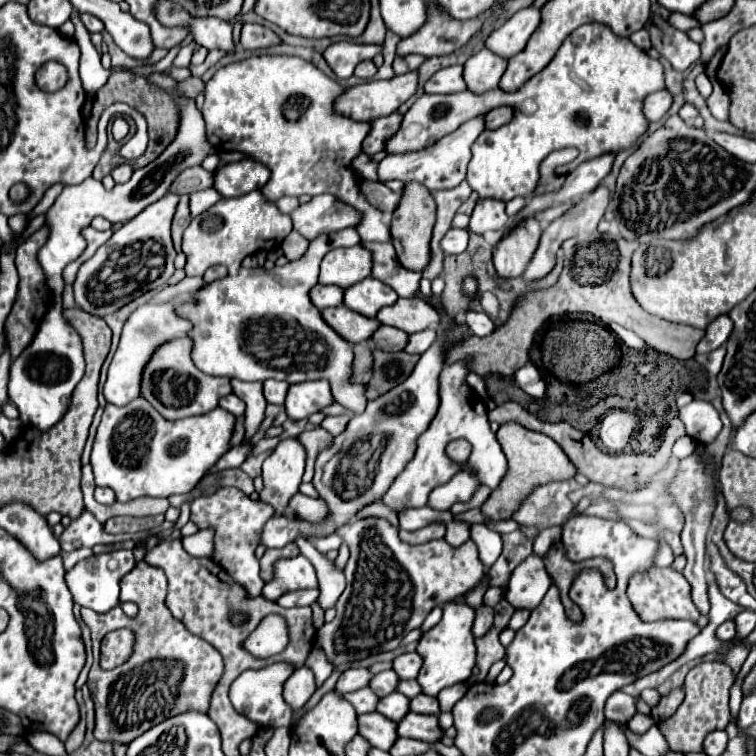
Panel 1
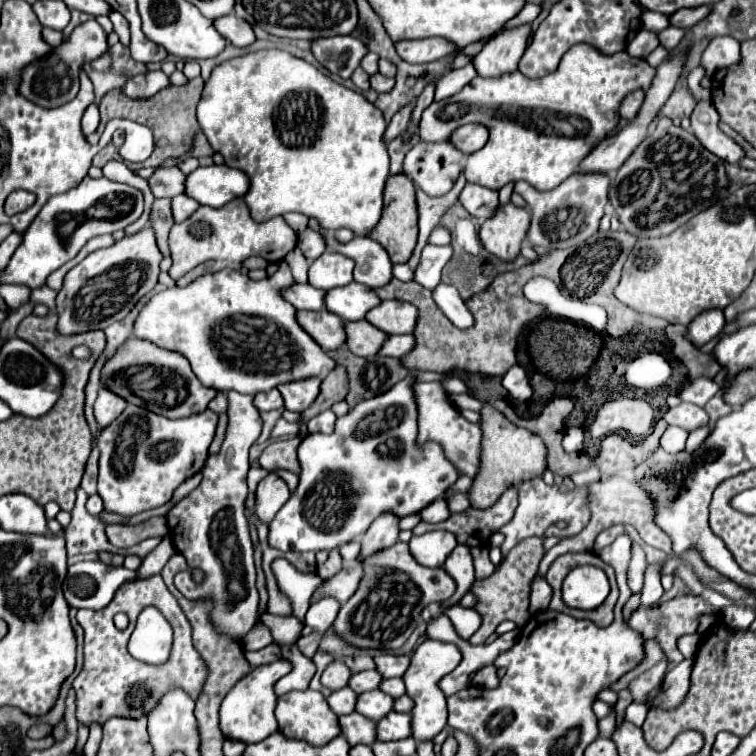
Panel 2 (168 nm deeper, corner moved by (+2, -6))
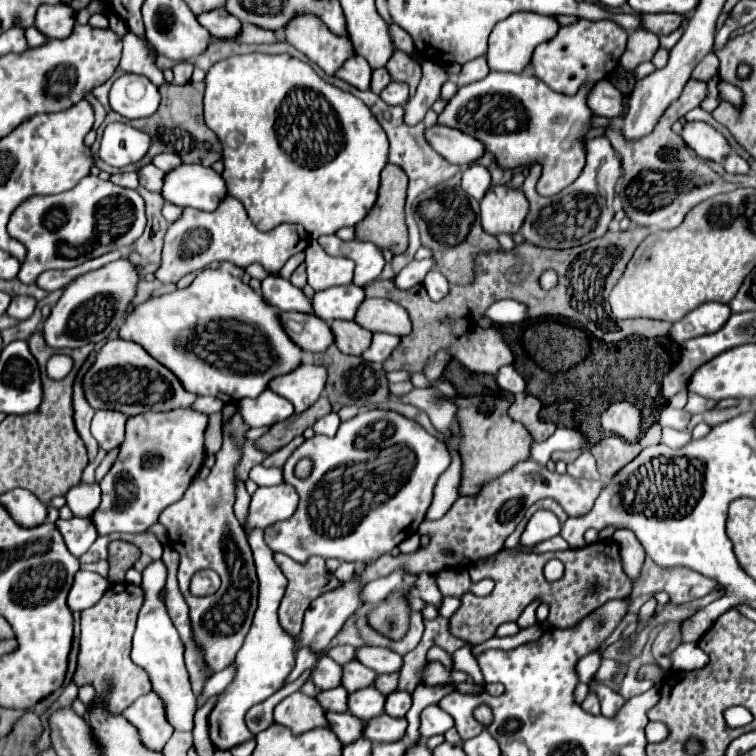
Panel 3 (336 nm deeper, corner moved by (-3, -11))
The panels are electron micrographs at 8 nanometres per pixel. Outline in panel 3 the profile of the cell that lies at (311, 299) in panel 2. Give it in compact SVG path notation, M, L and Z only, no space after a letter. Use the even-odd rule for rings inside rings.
M267 276L263 282L261 282L261 290L263 290L263 298L277 306L281 312L289 312L289 310L295 310L295 312L313 312L313 306L311 306L311 300L303 294L301 288L295 288L289 280L281 278L281 276Z

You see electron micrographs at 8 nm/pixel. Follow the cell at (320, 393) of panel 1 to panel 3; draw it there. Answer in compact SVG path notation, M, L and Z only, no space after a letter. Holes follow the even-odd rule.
M301 364L301 368L293 370L289 376L279 376L277 380L271 380L269 388L279 396L287 398L295 406L295 412L301 414L317 402L323 392L325 380L327 372L323 366Z

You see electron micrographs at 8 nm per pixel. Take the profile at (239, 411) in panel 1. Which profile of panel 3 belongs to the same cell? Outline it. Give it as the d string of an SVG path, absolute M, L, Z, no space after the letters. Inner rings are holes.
M199 396L197 402L193 404L193 410L199 410L203 414L215 414L215 412L223 412L225 404L217 398L211 398L211 396Z

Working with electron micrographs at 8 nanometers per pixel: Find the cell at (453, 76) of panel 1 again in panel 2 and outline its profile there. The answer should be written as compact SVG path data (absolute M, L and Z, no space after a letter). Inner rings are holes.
M468 63L466 67L462 69L456 69L456 71L450 71L446 75L442 75L436 83L436 95L434 95L434 101L440 101L440 99L448 99L452 95L456 95L464 85L468 85L474 77L476 77L476 69L472 63Z

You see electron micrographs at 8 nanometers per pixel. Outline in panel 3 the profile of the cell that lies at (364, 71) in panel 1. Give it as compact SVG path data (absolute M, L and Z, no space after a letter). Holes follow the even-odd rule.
M391 82L383 92L381 92L381 98L387 102L387 104L393 104L393 106L405 106L407 98L409 98L409 86L407 84L401 84L401 82Z

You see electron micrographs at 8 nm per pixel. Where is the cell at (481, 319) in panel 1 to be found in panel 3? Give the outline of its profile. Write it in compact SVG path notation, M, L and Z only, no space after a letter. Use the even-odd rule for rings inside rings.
M429 272L429 278L425 278L425 290L431 300L443 300L445 294L449 294L449 280L439 272Z

